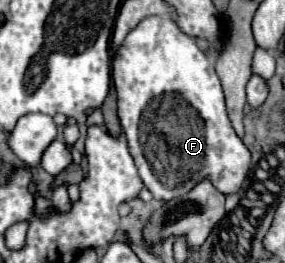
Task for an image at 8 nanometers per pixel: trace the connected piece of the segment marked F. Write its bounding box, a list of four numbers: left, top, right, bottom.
[113,16,251,200]

